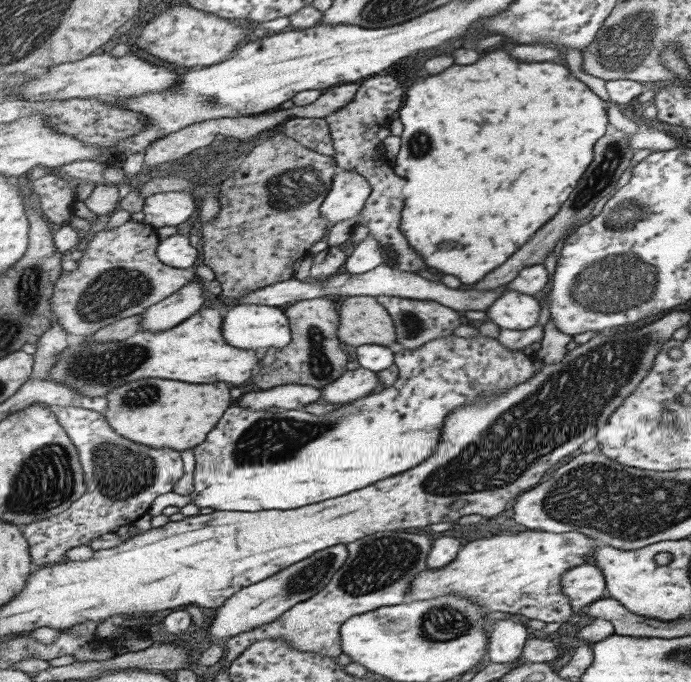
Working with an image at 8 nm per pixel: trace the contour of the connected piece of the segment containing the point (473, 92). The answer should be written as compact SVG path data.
M495 50L487 56L483 56L475 64L469 64L469 66L455 64L437 76L427 76L427 78L417 80L407 90L404 106L399 112L399 119L403 120L403 124L405 124L405 134L403 134L403 148L397 157L397 166L395 166L397 172L395 174L409 178L413 184L417 182L419 184L417 188L421 188L421 186L429 188L429 194L433 194L433 198L431 196L427 198L427 192L419 190L419 194L409 198L409 202L403 210L401 230L407 234L407 240L411 242L411 246L417 248L417 252L425 258L425 262L429 266L433 266L445 274L459 276L463 280L463 284L475 284L475 282L483 280L489 272L493 272L501 264L509 261L509 258L539 228L543 228L567 202L567 198L577 188L579 180L583 178L583 174L587 172L587 168L591 166L591 162L595 158L593 156L595 144L607 132L607 126L609 126L607 111L609 111L610 105L611 102L601 100L587 84L583 84L579 78L575 78L569 68L565 68L561 64L553 64L553 62L531 62L531 64L521 62L521 60L517 62L507 50Z

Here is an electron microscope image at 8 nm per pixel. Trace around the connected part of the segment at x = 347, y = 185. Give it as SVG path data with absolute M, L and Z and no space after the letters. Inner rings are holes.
M340 170L334 177L331 192L322 204L322 216L333 224L361 214L373 188L370 182L355 171Z

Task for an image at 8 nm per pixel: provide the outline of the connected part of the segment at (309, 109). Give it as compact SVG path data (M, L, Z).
M360 82L335 85L322 92L320 97L307 106L292 106L289 113L293 117L323 118L335 115L355 99Z

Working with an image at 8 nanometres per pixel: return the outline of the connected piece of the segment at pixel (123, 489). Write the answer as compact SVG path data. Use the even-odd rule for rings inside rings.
M63 407L56 409L58 419L63 428L70 435L71 440L78 447L78 451L82 461L82 467L87 485L87 492L75 501L69 510L61 514L50 516L45 520L32 522L23 526L24 534L30 542L30 551L34 558L34 563L39 567L47 565L58 565L66 563L67 550L81 546L81 544L89 544L94 538L103 537L112 533L125 524L132 524L141 518L143 514L149 512L151 504L155 502L155 498L159 498L161 494L173 492L174 486L178 484L179 479L183 476L183 458L181 451L173 449L154 449L144 444L139 444L125 438L122 434L110 425L105 414L100 414L93 410L81 407Z

